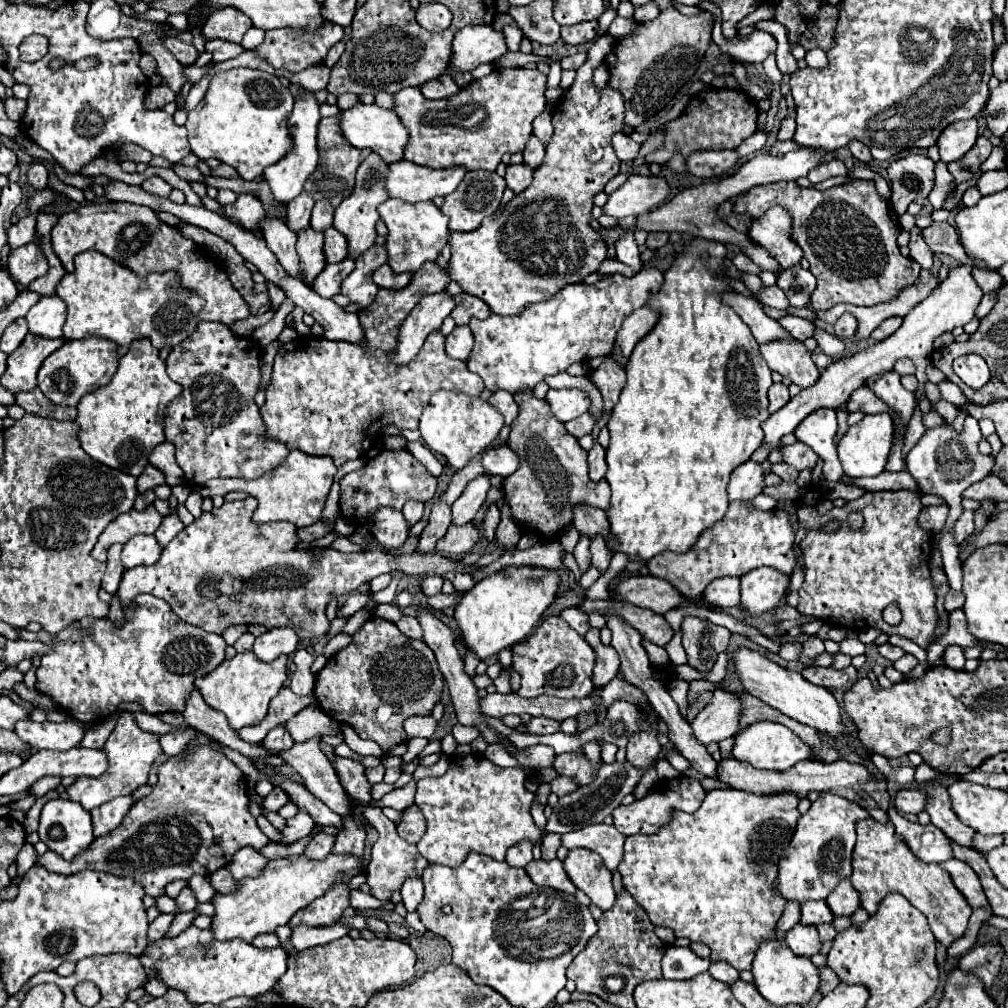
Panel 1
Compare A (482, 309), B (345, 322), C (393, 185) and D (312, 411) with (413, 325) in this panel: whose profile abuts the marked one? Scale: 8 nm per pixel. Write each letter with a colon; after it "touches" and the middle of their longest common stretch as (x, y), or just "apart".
A: touches (454, 306)
B: apart
C: apart
D: touches (401, 326)

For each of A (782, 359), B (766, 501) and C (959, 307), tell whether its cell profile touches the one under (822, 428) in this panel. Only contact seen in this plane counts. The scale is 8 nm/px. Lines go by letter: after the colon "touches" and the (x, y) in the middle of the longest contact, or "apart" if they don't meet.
A: apart
B: apart
C: touches (812, 413)

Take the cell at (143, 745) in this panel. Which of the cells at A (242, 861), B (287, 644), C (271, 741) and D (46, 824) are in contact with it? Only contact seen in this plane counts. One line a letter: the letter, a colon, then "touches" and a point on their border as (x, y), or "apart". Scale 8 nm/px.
A: apart
B: apart
C: apart
D: touches (80, 804)

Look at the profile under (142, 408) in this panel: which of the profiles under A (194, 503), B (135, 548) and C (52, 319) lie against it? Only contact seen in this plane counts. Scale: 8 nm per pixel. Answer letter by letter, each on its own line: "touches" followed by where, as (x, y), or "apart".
A: apart
B: apart
C: apart

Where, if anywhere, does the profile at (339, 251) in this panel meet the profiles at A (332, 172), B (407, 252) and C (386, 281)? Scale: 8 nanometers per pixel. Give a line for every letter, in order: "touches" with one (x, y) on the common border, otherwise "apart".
A: apart
B: apart
C: apart

